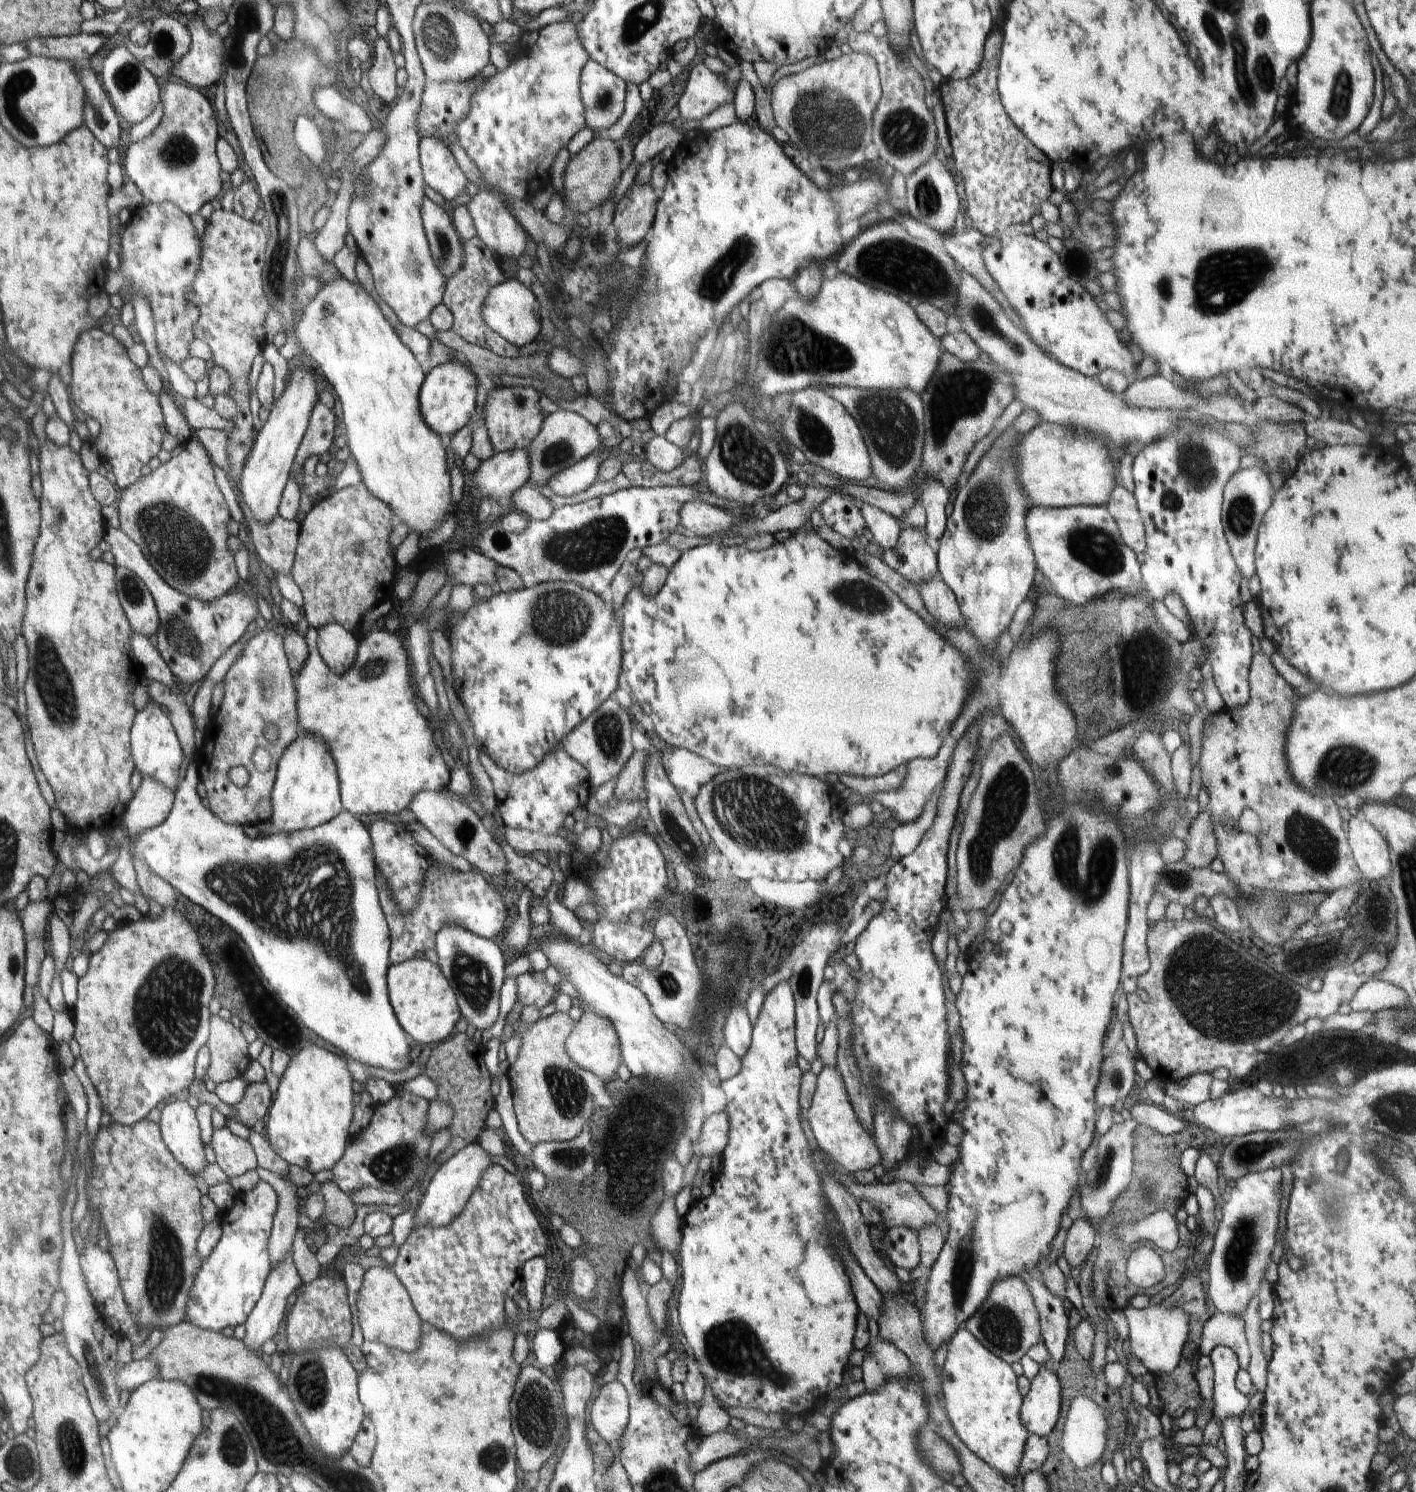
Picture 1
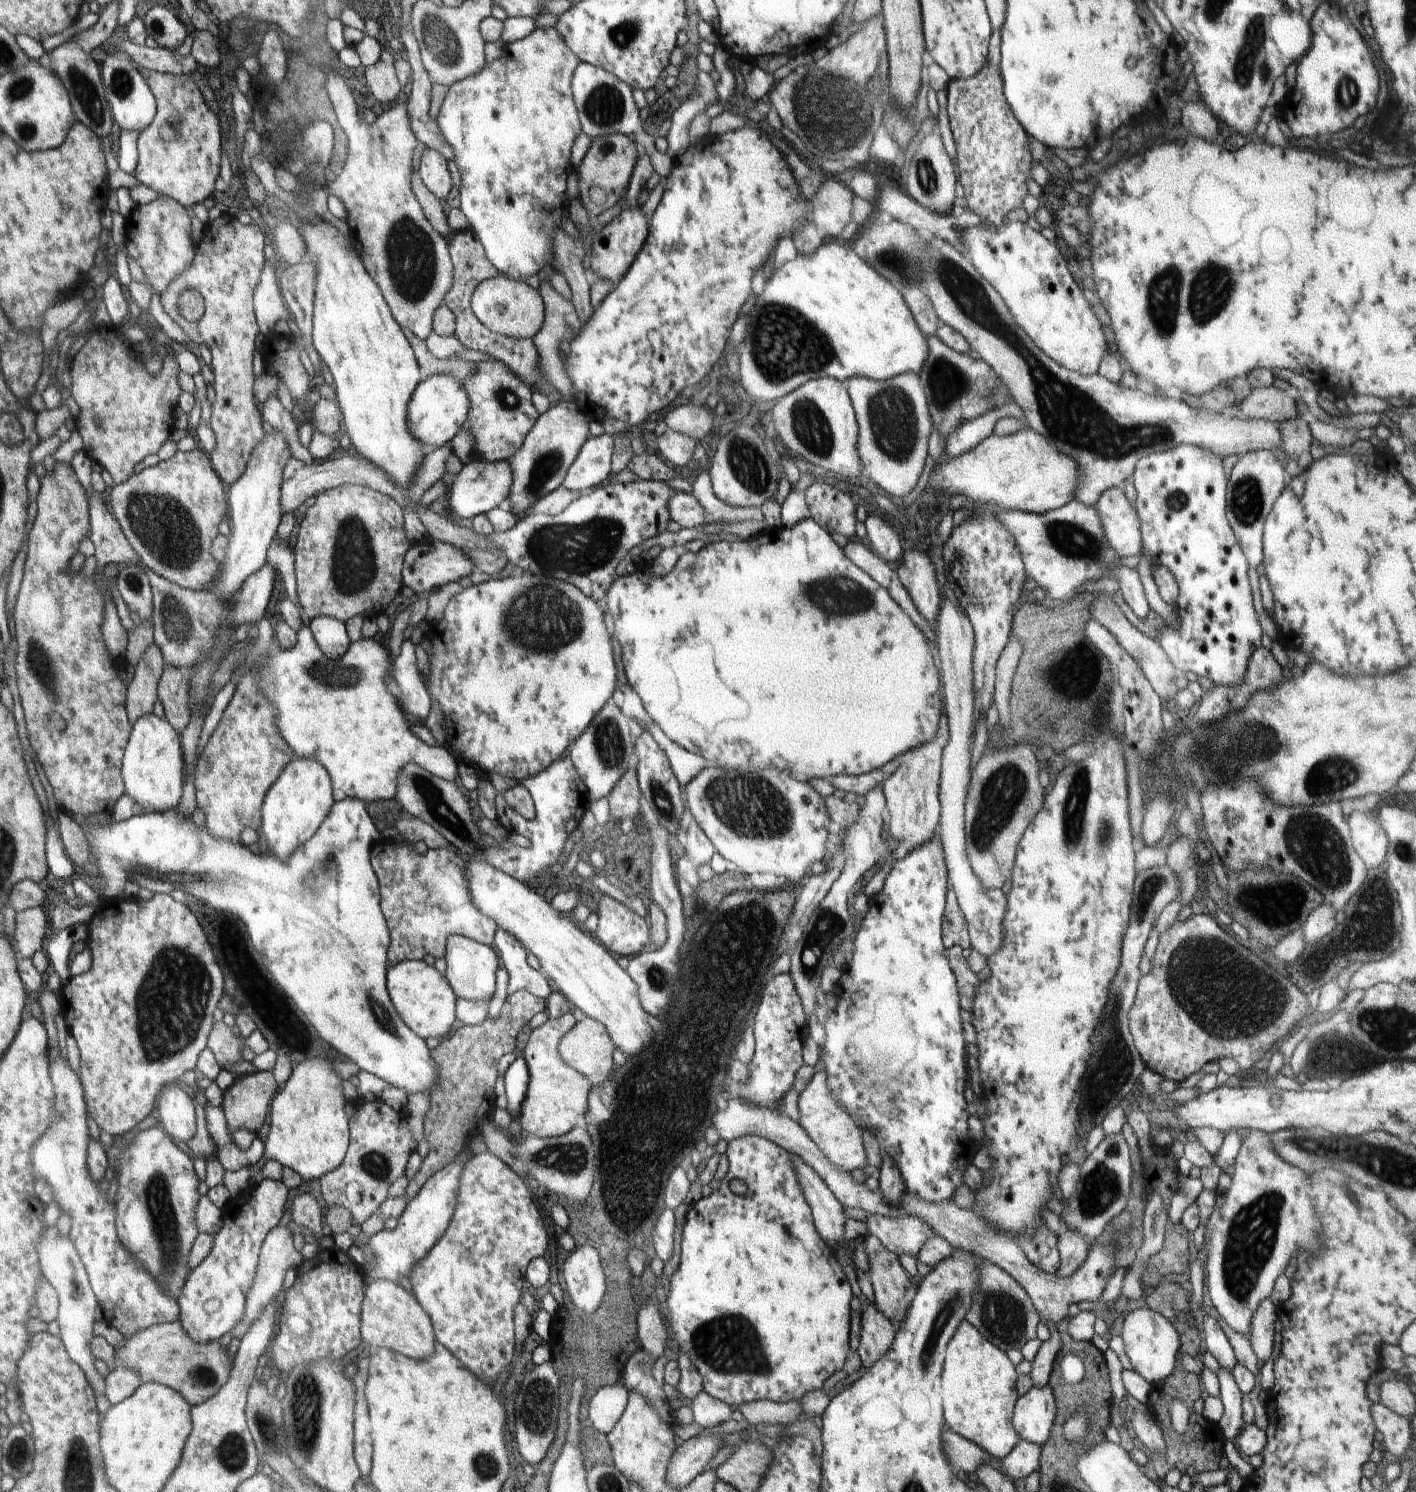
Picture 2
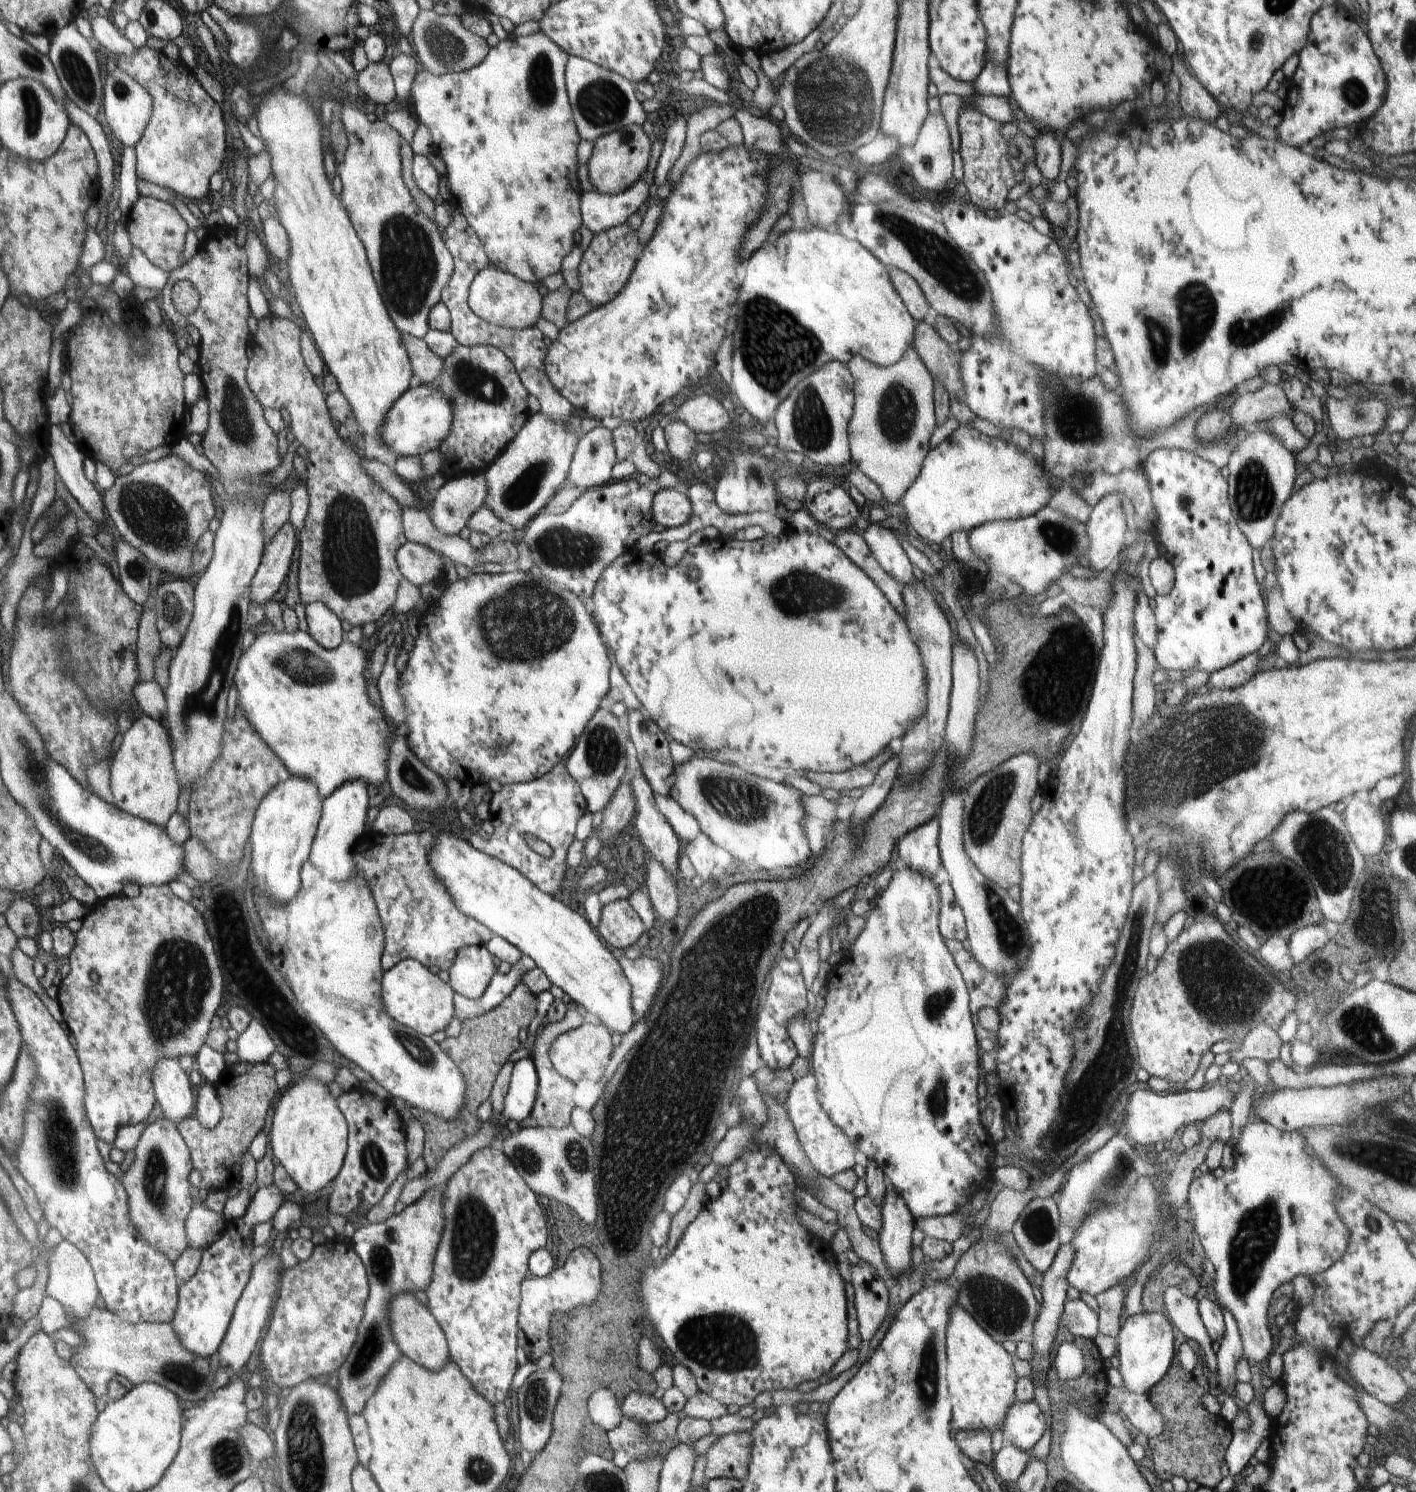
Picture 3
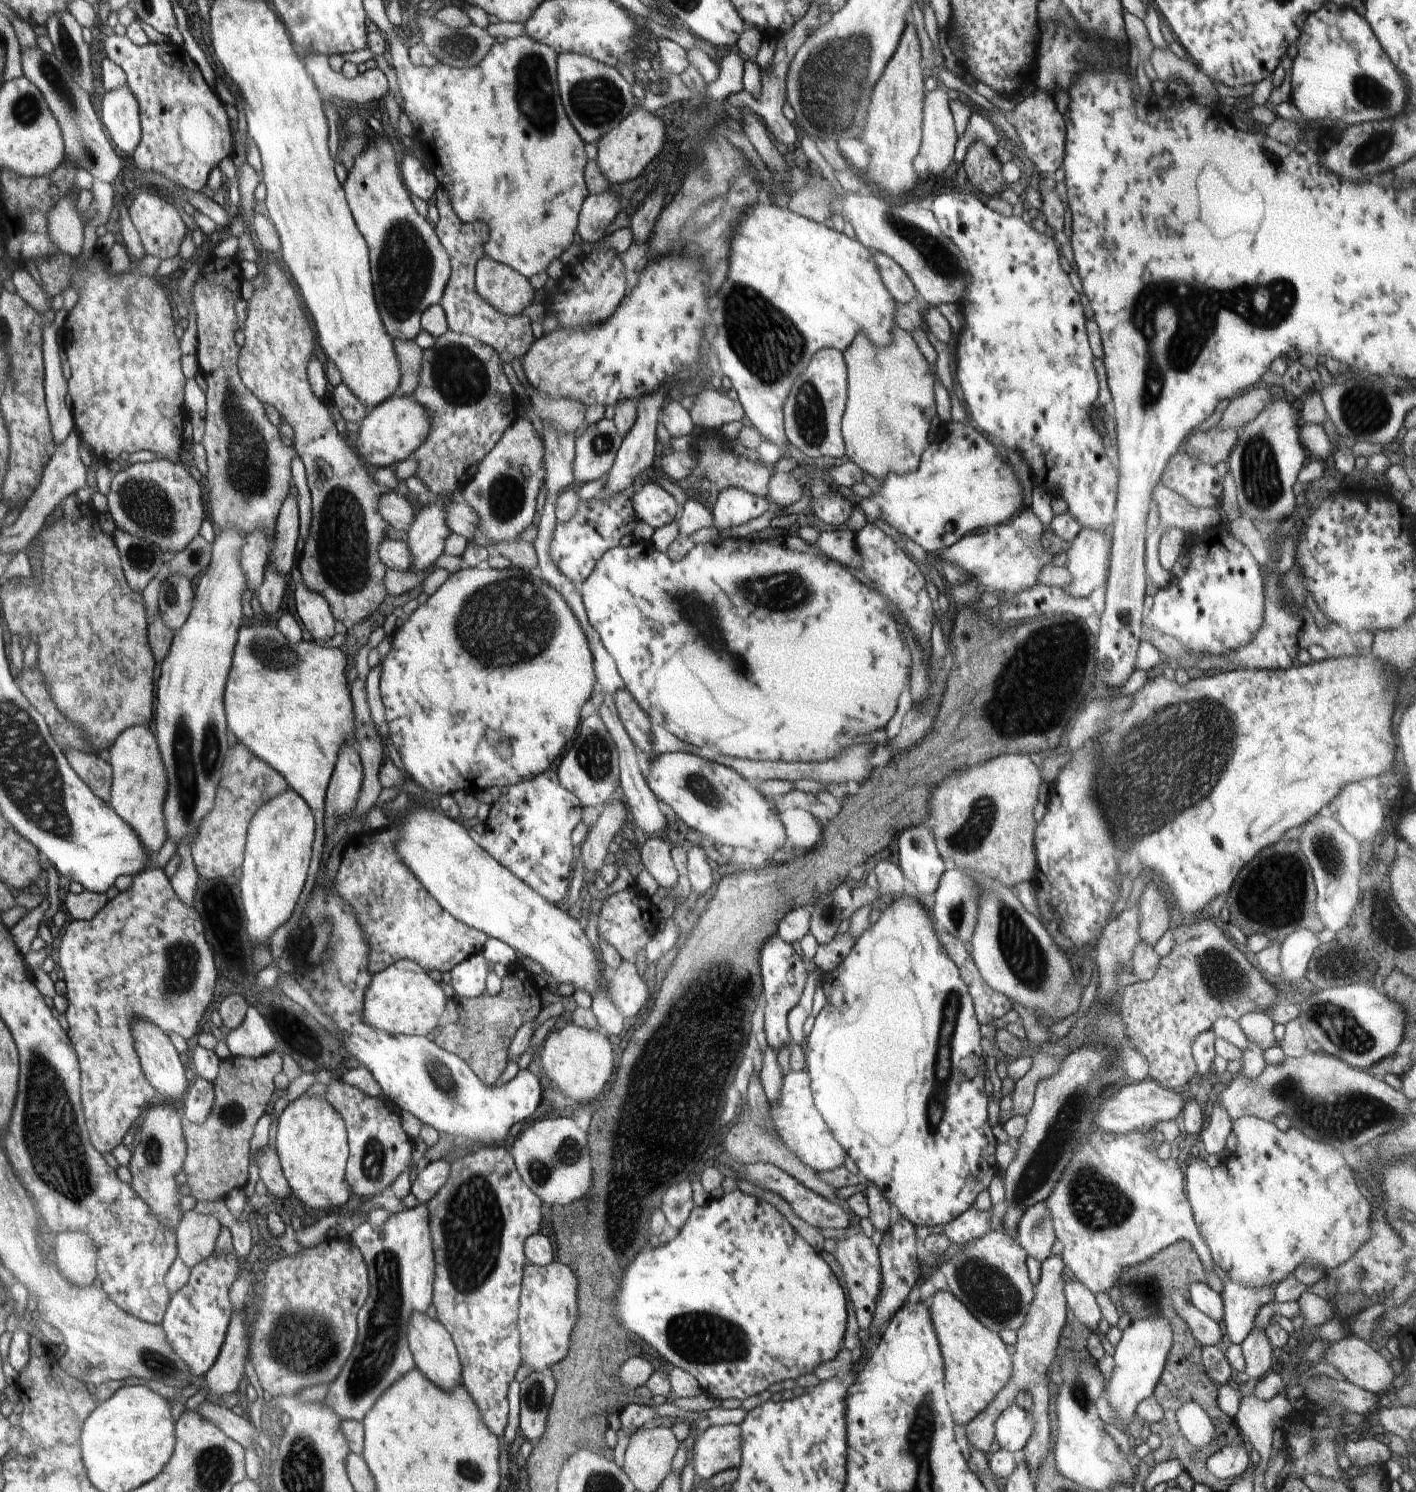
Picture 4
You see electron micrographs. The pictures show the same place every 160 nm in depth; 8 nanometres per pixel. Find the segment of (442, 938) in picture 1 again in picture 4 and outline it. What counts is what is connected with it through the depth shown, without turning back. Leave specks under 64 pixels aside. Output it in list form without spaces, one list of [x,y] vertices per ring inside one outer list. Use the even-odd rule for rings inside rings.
[[[482,953],[473,954],[451,971],[451,985],[456,997],[476,998],[486,994],[488,962]]]

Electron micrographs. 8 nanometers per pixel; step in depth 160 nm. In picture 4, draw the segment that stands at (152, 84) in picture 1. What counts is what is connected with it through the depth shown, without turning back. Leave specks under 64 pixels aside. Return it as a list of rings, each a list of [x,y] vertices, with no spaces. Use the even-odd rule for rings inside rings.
[[[126,83],[105,92],[100,118],[116,148],[132,156],[141,141],[141,120],[138,101]]]

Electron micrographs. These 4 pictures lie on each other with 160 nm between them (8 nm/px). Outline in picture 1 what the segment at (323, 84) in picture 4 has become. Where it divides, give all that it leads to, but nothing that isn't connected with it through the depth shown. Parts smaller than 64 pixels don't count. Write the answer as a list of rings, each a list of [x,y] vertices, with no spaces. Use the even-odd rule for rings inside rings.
[[[378,38],[374,44],[374,60],[368,71],[368,80],[375,94],[380,96],[384,102],[392,102],[398,96],[398,88],[395,81],[397,71],[394,65],[393,50],[388,41]]]

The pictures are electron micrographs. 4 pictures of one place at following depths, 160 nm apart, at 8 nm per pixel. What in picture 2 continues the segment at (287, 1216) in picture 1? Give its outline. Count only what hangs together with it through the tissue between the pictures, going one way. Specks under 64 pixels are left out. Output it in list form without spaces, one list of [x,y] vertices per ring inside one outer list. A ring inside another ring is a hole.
[[[279,1224],[272,1228],[272,1230],[269,1230],[265,1236],[259,1254],[255,1279],[245,1302],[245,1315],[242,1322],[231,1330],[232,1338],[235,1336],[242,1338],[247,1333],[250,1325],[256,1319],[259,1319],[259,1314],[263,1311],[263,1308],[278,1296],[278,1292],[283,1289],[282,1283],[284,1282],[286,1270],[293,1266],[298,1268],[304,1262],[305,1258],[302,1256],[302,1253],[293,1245],[292,1236],[292,1232],[286,1225]]]

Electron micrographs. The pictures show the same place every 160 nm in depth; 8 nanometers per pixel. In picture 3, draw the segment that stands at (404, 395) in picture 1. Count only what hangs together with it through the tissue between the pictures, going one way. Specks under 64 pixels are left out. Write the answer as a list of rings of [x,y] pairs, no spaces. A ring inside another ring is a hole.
[[[281,85],[277,86],[266,94],[255,117],[258,125],[256,133],[271,156],[272,176],[276,184],[274,206],[290,239],[290,258],[287,260],[289,281],[293,284],[297,304],[304,314],[306,326],[312,332],[317,349],[328,370],[334,375],[339,391],[349,402],[358,431],[363,436],[372,436],[380,446],[385,446],[381,439],[381,427],[386,415],[402,394],[415,385],[409,354],[401,332],[384,306],[364,245],[352,226],[345,206],[334,196],[332,182],[324,172],[322,154],[325,153],[322,151],[322,122],[318,110],[306,94],[294,96],[288,91],[281,92],[281,88]]]

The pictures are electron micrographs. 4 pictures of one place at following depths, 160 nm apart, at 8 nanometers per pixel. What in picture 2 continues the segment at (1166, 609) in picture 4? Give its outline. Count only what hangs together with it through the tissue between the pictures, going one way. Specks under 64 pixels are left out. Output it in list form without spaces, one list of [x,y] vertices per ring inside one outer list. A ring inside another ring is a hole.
[[[1184,443],[1168,451],[1152,453],[1137,460],[1132,480],[1137,494],[1134,507],[1141,522],[1141,548],[1144,551],[1154,550],[1154,552],[1158,552],[1155,562],[1158,562],[1160,567],[1165,566],[1172,573],[1179,588],[1179,597],[1176,599],[1174,608],[1178,612],[1181,626],[1176,629],[1166,627],[1160,636],[1158,644],[1165,650],[1170,662],[1172,662],[1180,675],[1183,675],[1185,672],[1194,672],[1198,676],[1206,676],[1206,678],[1212,680],[1214,685],[1233,687],[1243,681],[1250,657],[1258,647],[1262,646],[1260,640],[1263,632],[1257,619],[1256,609],[1253,605],[1253,596],[1251,595],[1252,591],[1248,576],[1250,566],[1226,518],[1228,479],[1224,467],[1222,467],[1223,460],[1224,458],[1214,454],[1207,448]]]

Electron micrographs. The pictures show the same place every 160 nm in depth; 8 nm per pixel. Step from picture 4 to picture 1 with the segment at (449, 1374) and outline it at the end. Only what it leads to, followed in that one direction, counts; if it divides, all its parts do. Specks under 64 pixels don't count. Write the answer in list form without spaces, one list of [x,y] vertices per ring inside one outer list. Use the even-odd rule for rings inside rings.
[[[371,1267],[364,1273],[356,1298],[356,1310],[364,1340],[379,1342],[405,1353],[413,1353],[420,1346],[422,1320],[413,1307],[408,1291],[393,1271]]]

